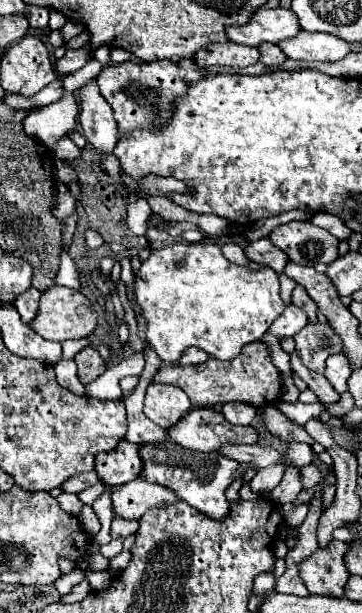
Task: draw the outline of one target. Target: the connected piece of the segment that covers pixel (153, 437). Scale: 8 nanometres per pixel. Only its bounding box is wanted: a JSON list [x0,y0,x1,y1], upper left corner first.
[125,383,169,443]

